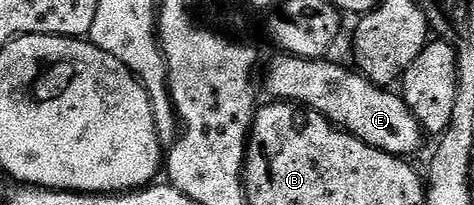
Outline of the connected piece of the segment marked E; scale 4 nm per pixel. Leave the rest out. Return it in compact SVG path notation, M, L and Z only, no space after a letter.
M276 57L280 58L274 59L264 74L264 86L272 93L273 99L299 104L308 110L316 110L323 118L327 118L333 126L347 130L355 138L360 138L366 144L370 144L387 154L412 156L408 154L414 153L423 144L424 138L426 139L420 121L413 116L399 93L391 94L393 92L391 89L375 86L355 69L349 68L347 70L346 67L339 66L336 62L328 62L329 60L324 58Z

